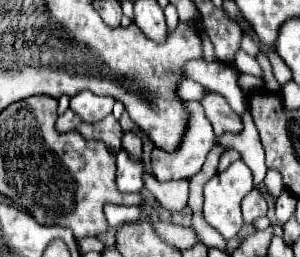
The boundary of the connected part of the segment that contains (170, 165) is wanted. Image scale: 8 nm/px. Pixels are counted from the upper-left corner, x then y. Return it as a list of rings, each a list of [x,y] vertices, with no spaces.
[[[188,101],[186,109],[190,113],[190,121],[180,147],[172,153],[162,149],[152,151],[152,173],[158,181],[194,177],[202,169],[208,151],[216,143],[216,135],[210,121],[204,117],[202,105],[198,101]]]

